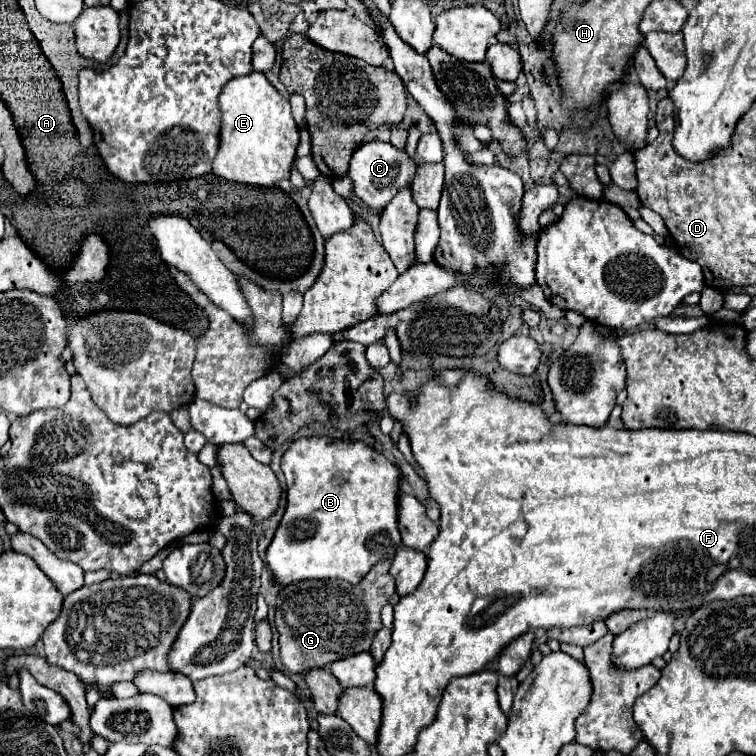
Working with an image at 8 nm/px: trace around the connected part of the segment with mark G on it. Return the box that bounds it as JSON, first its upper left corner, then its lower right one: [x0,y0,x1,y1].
[275,560,395,674]

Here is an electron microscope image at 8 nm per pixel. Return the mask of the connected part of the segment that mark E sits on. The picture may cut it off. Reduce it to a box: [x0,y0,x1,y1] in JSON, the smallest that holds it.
[213,72,299,188]

